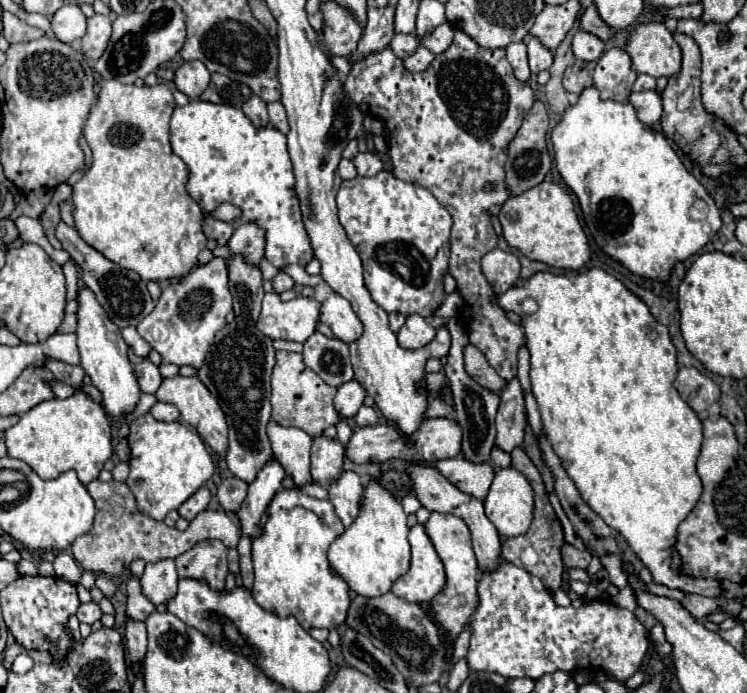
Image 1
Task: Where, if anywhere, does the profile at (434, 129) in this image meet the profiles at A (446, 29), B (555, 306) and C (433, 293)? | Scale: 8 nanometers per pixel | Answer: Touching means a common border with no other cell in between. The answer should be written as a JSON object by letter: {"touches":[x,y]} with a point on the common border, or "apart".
{"A":{"touches":[450,44]},"B":{"touches":[499,304]},"C":{"touches":[439,203]}}

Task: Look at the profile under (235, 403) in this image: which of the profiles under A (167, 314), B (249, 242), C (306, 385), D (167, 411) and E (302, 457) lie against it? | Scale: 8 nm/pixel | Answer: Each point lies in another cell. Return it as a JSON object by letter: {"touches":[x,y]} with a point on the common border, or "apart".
{"A":{"touches":[227,279]},"B":{"touches":[240,256]},"C":{"touches":[271,385]},"D":"apart","E":{"touches":[268,438]}}

